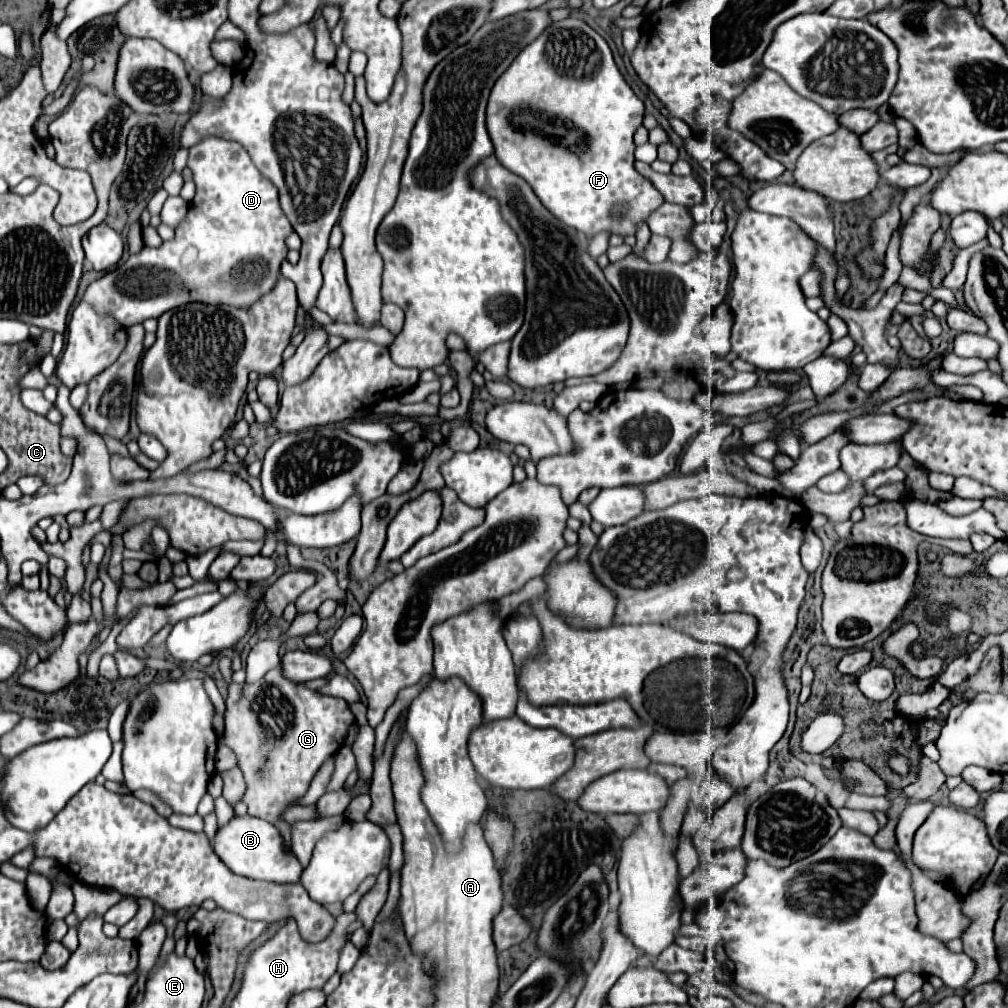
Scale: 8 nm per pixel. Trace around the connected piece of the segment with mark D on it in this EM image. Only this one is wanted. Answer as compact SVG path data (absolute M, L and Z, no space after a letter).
M206 137L190 147L188 167L194 175L196 195L190 201L184 221L176 227L176 237L172 241L164 241L156 249L144 247L142 253L130 255L126 263L90 283L84 293L84 301L88 301L98 313L108 313L126 327L150 317L158 319L162 313L190 301L248 309L254 301L258 301L258 297L266 295L280 277L280 263L288 253L286 237L292 233L292 225L282 213L278 189L254 167L248 151L236 141Z

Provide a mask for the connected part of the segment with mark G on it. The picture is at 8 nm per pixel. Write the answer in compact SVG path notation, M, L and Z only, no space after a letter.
M278 667L254 685L236 685L230 681L226 731L220 737L220 745L232 749L236 765L244 773L246 791L242 801L248 813L274 823L282 833L286 849L290 847L290 825L282 821L284 809L304 797L320 765L342 747L352 723L354 715L344 699L320 695L302 683L292 683Z

